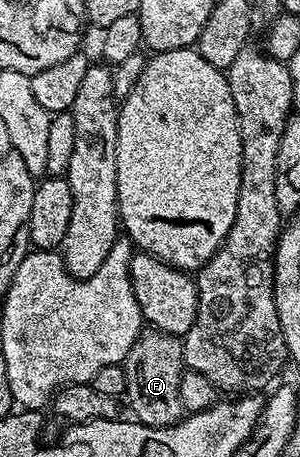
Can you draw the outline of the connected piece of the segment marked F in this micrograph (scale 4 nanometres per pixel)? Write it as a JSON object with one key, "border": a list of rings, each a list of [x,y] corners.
{"border":[[[144,330],[132,344],[123,364],[127,375],[127,405],[129,401],[132,416],[138,422],[161,429],[182,420],[185,412],[179,397],[179,385],[186,366],[182,338],[161,330]]]}

